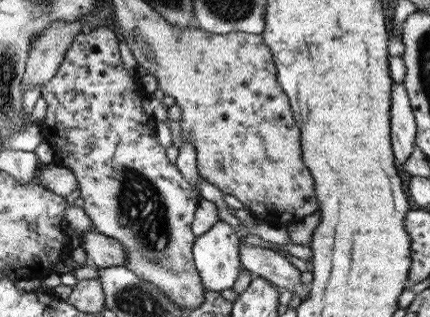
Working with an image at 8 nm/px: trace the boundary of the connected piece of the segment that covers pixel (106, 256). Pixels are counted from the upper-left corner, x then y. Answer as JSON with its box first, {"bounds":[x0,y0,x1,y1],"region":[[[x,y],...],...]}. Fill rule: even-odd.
{"bounds":[80,227,127,268],"region":[[[93,227],[80,234],[80,247],[84,248],[88,263],[97,268],[120,266],[127,262],[121,244]]]}

